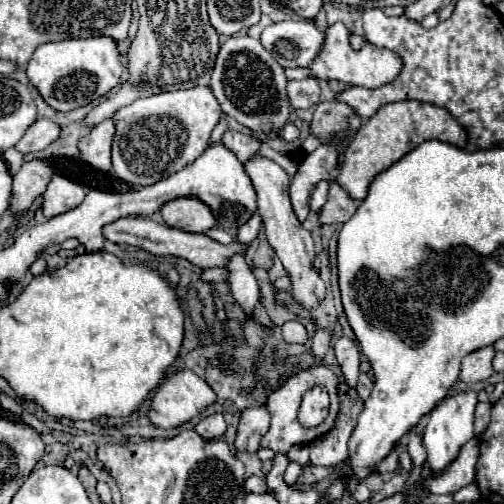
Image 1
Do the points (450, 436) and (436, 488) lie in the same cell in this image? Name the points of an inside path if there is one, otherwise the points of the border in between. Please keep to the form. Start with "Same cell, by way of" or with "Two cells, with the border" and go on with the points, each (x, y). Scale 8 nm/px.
Two cells, with the border (430, 474), (442, 474), (455, 461), (461, 448), (471, 438), (475, 437)

